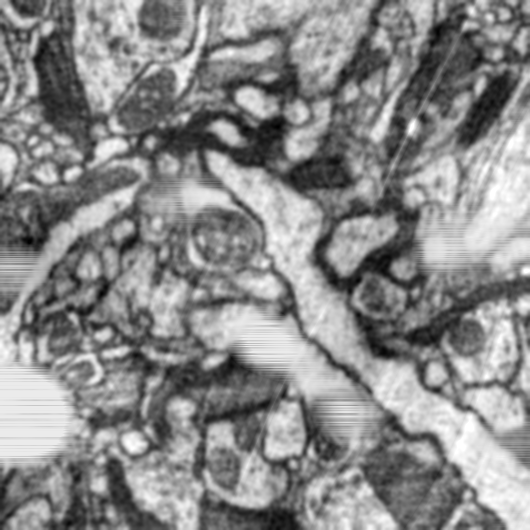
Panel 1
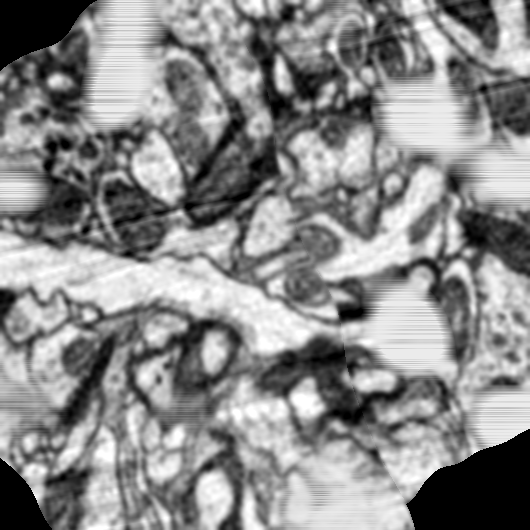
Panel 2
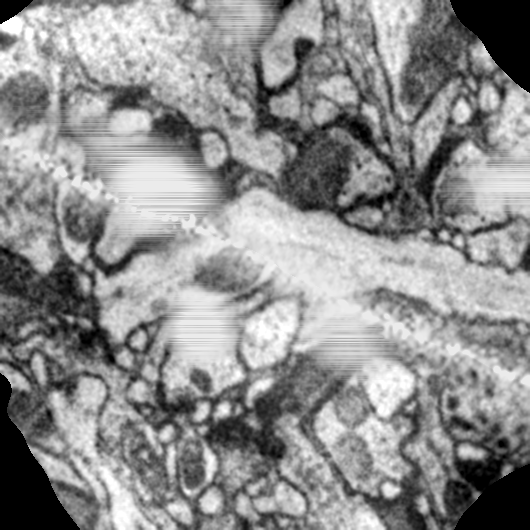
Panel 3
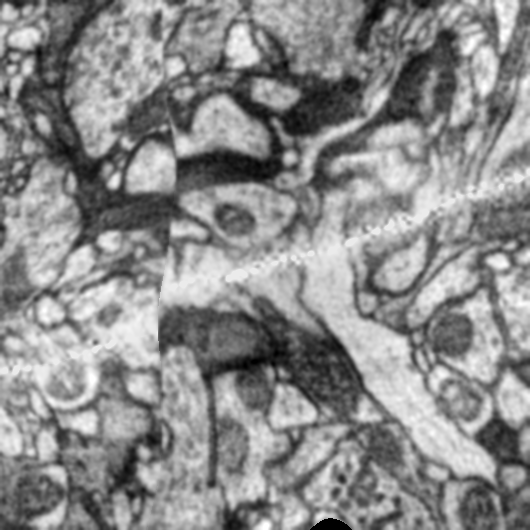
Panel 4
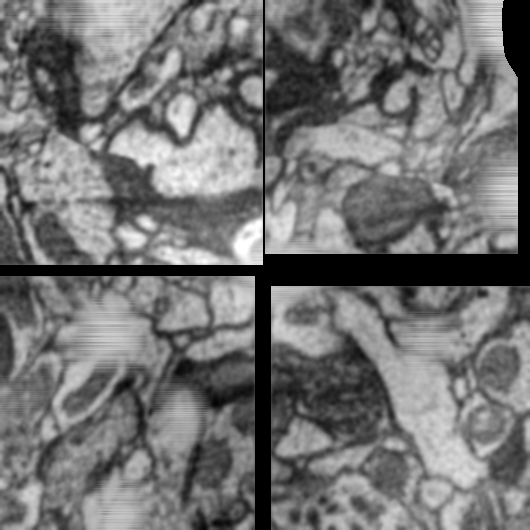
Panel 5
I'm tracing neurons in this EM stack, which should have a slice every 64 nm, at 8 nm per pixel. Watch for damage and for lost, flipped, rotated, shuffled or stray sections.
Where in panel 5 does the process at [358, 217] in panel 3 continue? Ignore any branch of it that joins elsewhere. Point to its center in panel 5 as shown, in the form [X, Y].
[403, 332]

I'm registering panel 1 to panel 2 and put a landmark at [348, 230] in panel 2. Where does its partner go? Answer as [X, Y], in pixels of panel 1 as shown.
[178, 223]

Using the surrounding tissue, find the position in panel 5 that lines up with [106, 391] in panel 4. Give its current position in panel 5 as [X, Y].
[118, 394]

